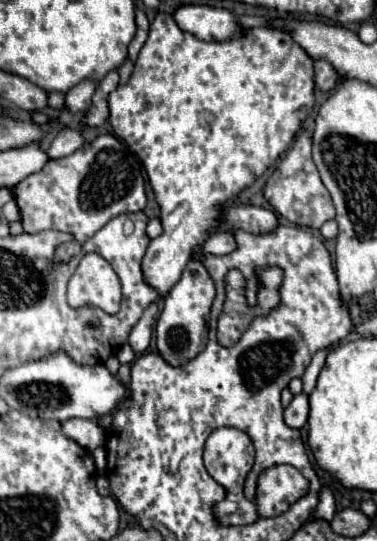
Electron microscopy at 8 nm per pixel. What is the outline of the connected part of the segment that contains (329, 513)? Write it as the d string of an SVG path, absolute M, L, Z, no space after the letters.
M321 489L321 501L315 509L315 517L323 517L327 521L331 521L331 517L335 515L335 499L333 493L329 489Z

